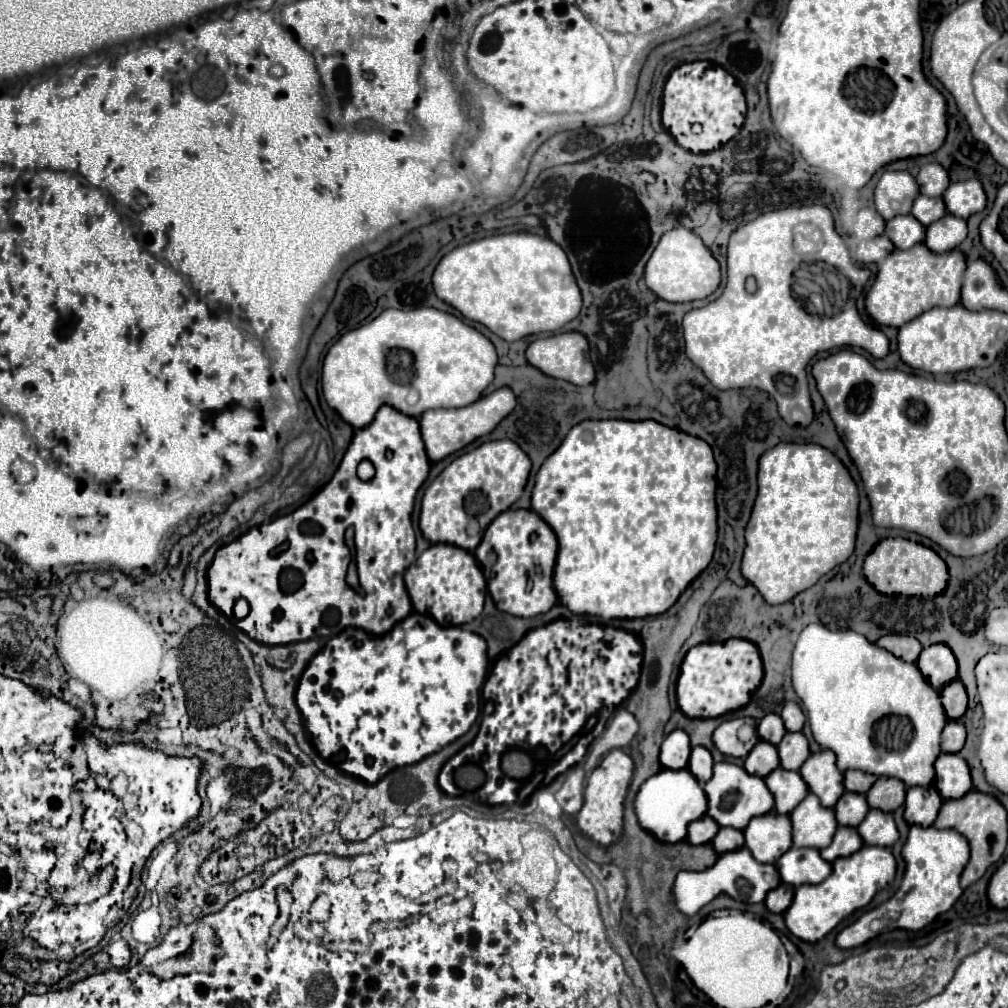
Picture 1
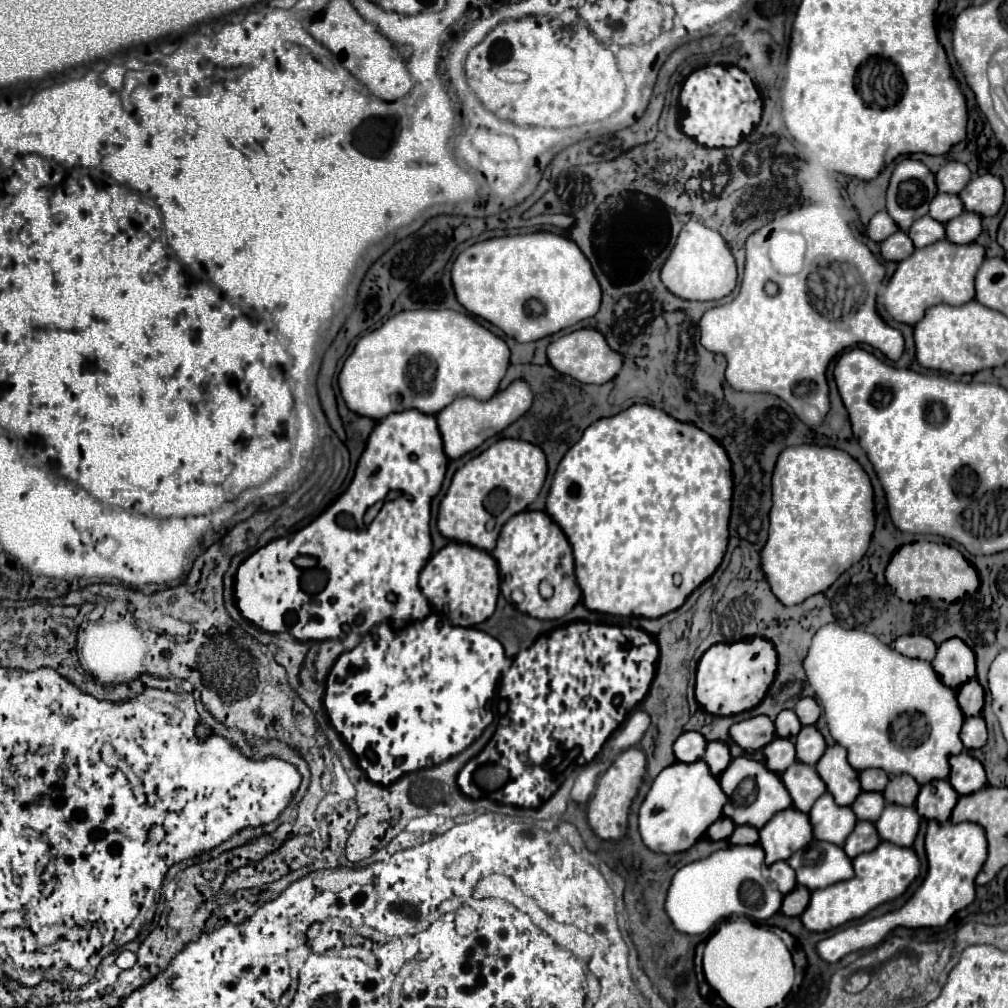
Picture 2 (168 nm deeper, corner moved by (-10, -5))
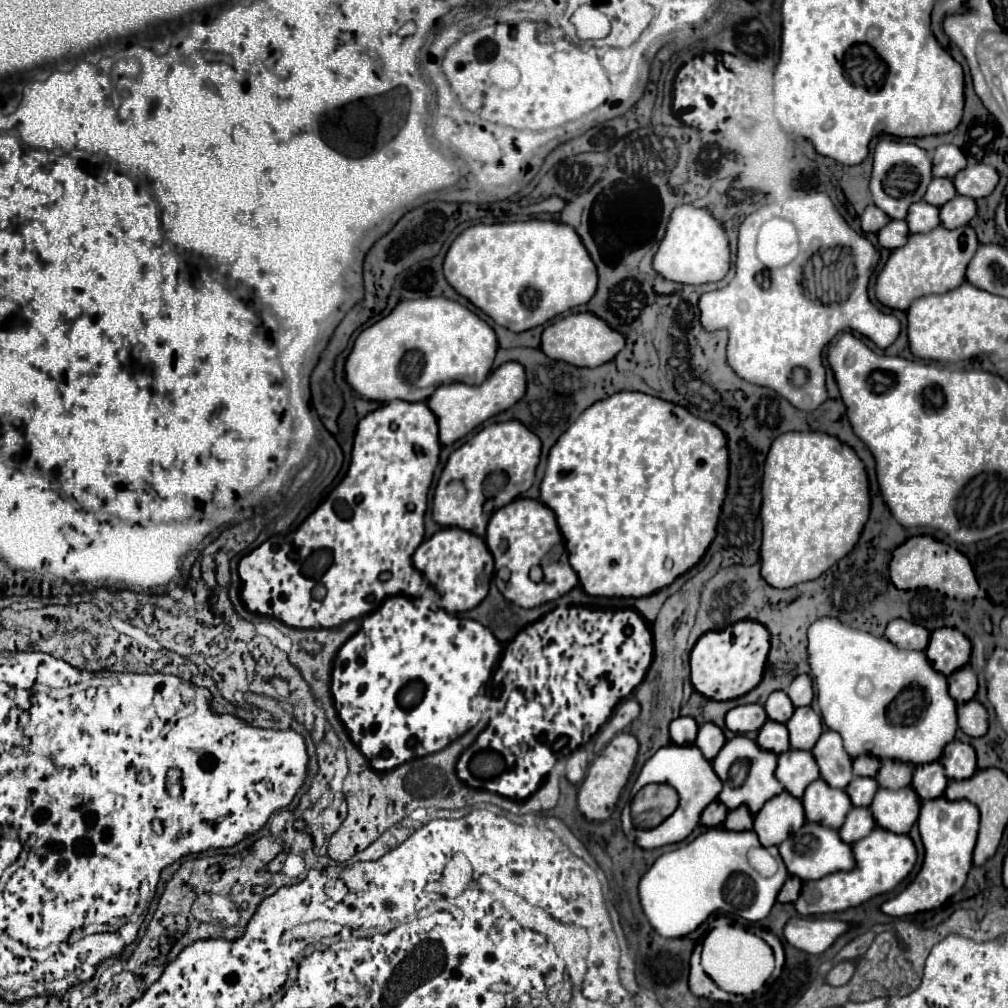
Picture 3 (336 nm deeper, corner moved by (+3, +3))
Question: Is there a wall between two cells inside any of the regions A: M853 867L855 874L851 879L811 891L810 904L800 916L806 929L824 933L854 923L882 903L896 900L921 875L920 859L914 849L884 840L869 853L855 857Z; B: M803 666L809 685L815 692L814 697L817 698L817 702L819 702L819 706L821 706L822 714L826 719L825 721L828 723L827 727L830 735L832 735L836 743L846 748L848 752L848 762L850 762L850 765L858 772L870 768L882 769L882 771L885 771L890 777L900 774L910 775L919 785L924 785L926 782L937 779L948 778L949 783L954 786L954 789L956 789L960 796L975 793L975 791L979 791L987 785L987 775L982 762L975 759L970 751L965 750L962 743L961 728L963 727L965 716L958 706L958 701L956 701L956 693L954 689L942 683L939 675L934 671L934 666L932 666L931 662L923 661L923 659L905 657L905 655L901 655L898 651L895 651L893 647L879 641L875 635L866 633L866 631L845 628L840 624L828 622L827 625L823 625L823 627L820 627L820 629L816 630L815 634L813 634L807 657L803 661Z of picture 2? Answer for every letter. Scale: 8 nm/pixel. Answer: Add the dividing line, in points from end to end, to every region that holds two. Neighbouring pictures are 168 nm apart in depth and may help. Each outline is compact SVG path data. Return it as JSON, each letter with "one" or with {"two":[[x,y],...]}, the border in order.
{"A":"one","B":{"two":[[964,750],[953,754],[948,759],[948,777]]}}

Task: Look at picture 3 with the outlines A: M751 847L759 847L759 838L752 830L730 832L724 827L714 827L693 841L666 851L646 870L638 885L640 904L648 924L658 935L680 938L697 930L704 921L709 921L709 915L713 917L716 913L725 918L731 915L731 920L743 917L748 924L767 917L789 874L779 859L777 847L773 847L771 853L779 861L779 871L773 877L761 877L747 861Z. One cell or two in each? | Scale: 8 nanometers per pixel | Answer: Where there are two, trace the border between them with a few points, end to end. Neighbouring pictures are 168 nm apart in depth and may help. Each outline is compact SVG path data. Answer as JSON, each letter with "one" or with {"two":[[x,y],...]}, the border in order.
{"A":"one"}

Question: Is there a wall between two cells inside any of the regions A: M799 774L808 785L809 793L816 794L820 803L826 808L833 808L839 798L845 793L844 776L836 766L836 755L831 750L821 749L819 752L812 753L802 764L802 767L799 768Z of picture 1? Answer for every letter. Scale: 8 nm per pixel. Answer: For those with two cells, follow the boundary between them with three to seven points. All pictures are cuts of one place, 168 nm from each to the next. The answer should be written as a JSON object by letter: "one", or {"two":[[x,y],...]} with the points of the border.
{"A":"one"}

